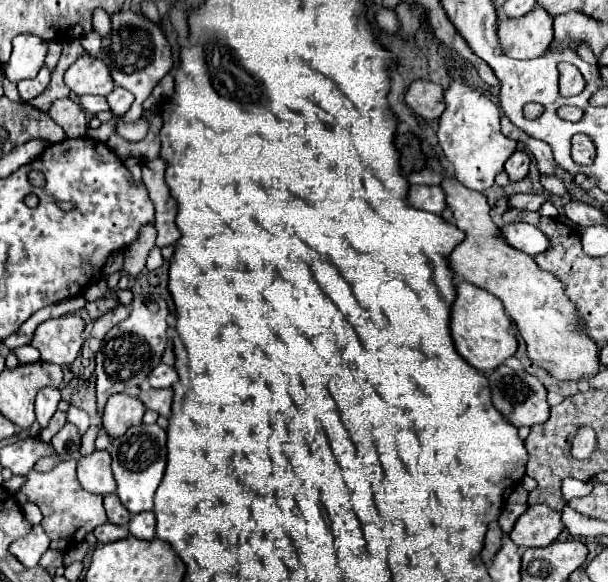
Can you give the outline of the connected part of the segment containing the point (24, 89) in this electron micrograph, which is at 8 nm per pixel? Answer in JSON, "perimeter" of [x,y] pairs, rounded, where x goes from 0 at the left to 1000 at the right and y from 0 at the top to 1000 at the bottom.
{"perimeter":[[[71,112],[71,119],[61,125],[61,132],[28,143],[31,163],[35,163],[38,174],[51,174],[51,170],[64,167],[74,156],[77,146],[81,146],[81,119],[77,119],[77,112]]]}

